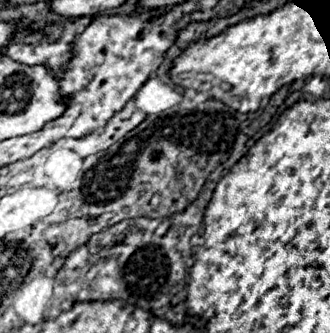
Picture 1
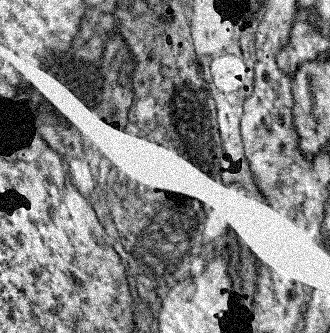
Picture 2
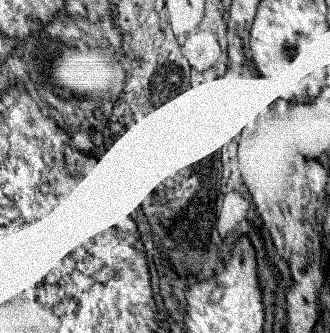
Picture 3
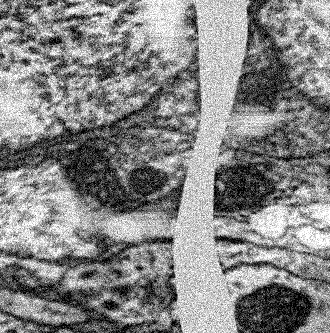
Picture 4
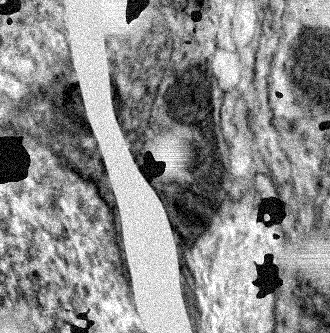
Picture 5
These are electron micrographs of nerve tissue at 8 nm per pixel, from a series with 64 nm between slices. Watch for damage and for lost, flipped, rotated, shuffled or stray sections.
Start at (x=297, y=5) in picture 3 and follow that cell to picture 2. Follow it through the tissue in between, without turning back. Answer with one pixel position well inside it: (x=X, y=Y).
(x=306, y=45)

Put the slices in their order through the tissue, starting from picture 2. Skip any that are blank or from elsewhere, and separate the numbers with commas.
2, 3, 1, 4, 5

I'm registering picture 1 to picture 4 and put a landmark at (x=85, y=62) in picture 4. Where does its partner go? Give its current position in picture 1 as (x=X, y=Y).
(x=281, y=213)

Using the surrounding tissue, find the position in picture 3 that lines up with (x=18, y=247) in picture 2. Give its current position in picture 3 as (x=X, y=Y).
(x=18, y=222)

